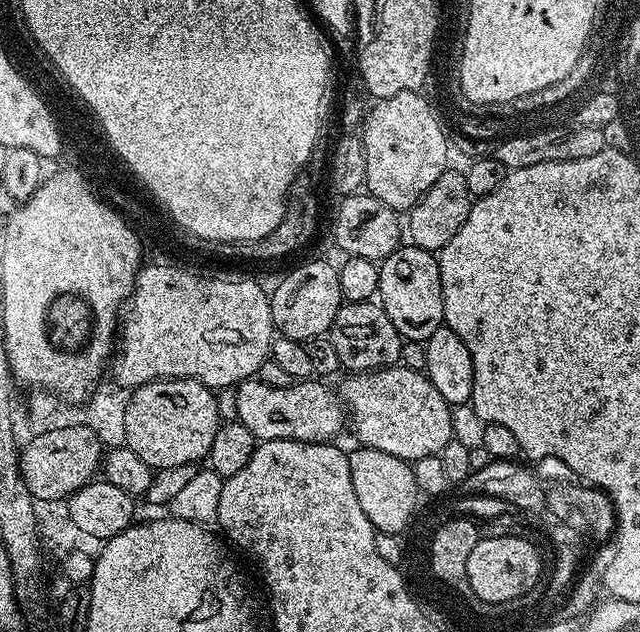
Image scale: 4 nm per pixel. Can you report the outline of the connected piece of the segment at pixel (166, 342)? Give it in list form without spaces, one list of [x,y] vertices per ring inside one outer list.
[[[147,264],[139,268],[138,275],[134,278],[134,290],[130,292],[129,302],[121,314],[120,328],[123,351],[121,361],[118,361],[118,370],[116,370],[116,383],[129,391],[137,389],[140,385],[146,385],[150,381],[163,381],[173,377],[196,379],[215,391],[229,390],[231,387],[241,385],[244,381],[251,380],[257,374],[259,367],[270,357],[270,345],[276,336],[270,311],[270,298],[259,293],[254,279],[242,277],[239,281],[229,281],[228,276],[222,275],[217,281],[205,281],[187,276],[186,273],[178,272],[178,269],[150,269]]]

